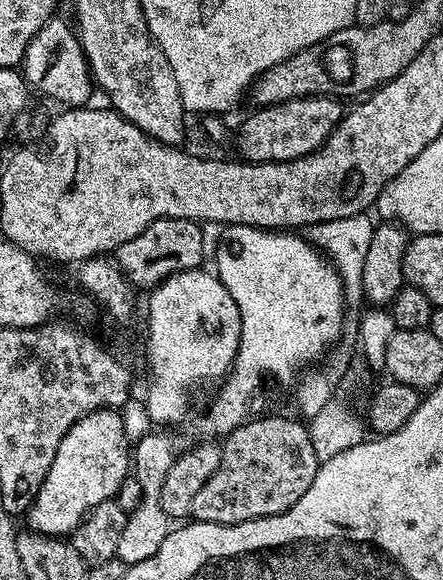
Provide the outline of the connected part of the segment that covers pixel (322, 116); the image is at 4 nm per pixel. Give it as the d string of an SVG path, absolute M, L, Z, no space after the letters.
M304 96L258 107L241 124L240 159L251 164L278 164L318 152L342 118L341 104L332 96Z

